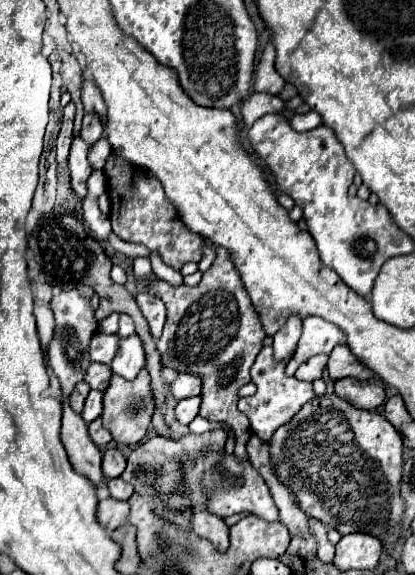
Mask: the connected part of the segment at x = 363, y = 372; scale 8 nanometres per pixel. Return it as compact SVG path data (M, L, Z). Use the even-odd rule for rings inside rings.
M345 344L333 348L333 352L329 356L327 370L333 380L345 378L345 376L351 376L357 380L367 380L367 378L375 376L375 372L371 368L367 368L363 362L359 362Z

